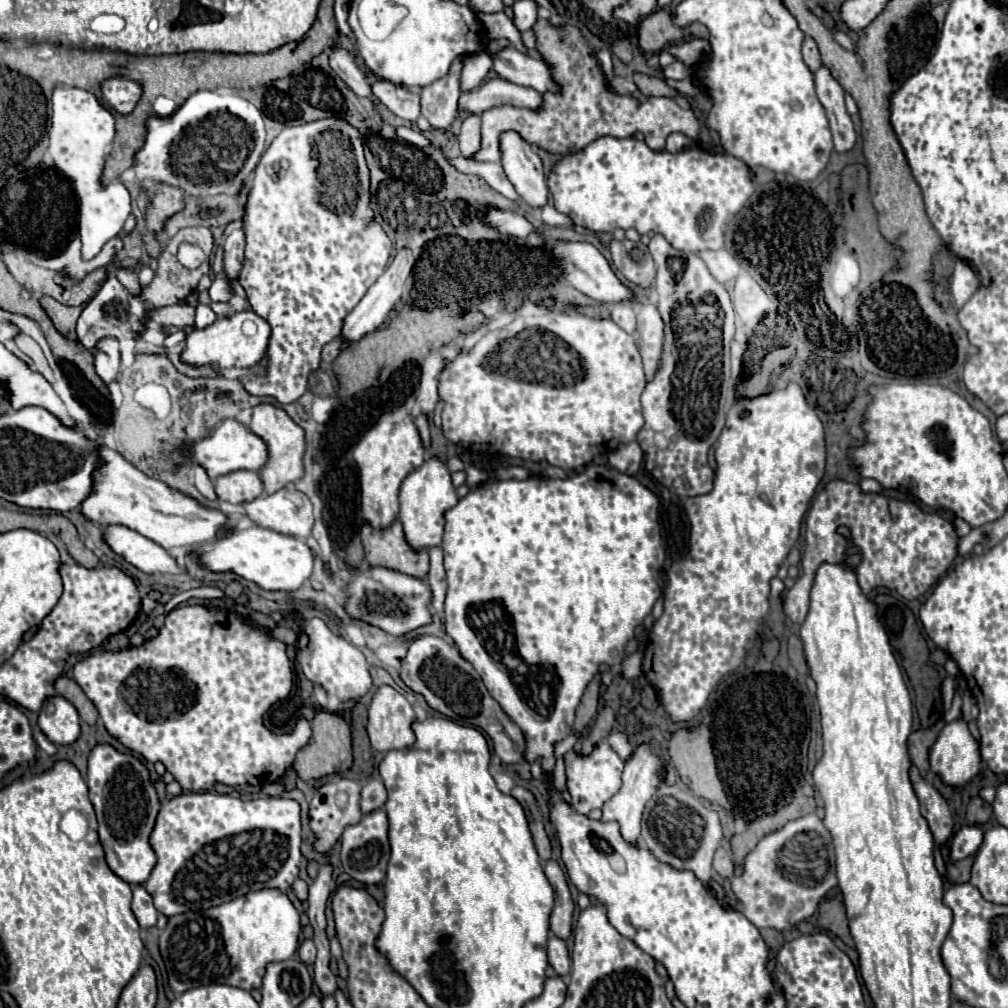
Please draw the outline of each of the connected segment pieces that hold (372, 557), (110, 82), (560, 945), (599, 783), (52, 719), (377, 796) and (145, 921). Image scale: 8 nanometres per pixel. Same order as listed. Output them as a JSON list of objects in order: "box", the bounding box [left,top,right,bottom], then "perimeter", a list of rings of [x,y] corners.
[{"box":[362,520,428,578],"perimeter":[[[394,520],[388,528],[362,528],[362,544],[370,566],[392,568],[410,576],[426,578],[428,574],[428,550],[414,550],[402,530],[402,522]]]},{"box":[102,76,142,114],"perimeter":[[[112,76],[102,82],[102,100],[104,104],[114,110],[116,114],[130,114],[134,112],[140,96],[142,96],[142,82],[130,80],[128,76]]]},{"box":[546,936,570,976],"perimeter":[[[550,936],[548,938],[548,946],[546,946],[546,952],[548,952],[548,962],[550,966],[556,970],[558,976],[564,976],[568,974],[570,970],[570,958],[568,958],[568,950],[566,950],[566,942],[558,936]]]},{"box":[564,742,624,814],"perimeter":[[[608,742],[596,744],[596,748],[590,756],[578,756],[574,752],[568,752],[564,762],[566,762],[566,776],[568,776],[566,786],[568,786],[568,792],[572,794],[572,808],[578,814],[588,814],[590,810],[602,808],[606,804],[606,800],[610,800],[610,796],[614,796],[622,784],[620,776],[624,770],[624,762],[608,746]]]},{"box":[38,696,80,744],"perimeter":[[[52,696],[40,710],[38,726],[54,744],[72,744],[80,736],[80,716],[74,704],[62,696]]]},{"box":[360,780,386,814],"perimeter":[[[368,780],[362,786],[360,792],[360,806],[362,806],[362,814],[368,814],[372,810],[380,810],[386,802],[386,788],[380,780]]]},{"box":[132,884,158,928],"perimeter":[[[134,884],[132,886],[132,892],[134,892],[134,898],[132,898],[132,912],[138,920],[138,924],[142,928],[150,928],[156,924],[156,918],[158,918],[158,910],[154,908],[154,902],[152,902],[152,896],[146,892],[144,886],[140,884]]]}]

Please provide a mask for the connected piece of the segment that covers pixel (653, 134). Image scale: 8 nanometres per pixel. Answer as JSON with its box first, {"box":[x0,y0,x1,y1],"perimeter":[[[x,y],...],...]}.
{"box":[474,20,700,162],"perimeter":[[[538,20],[534,26],[538,50],[542,52],[544,60],[552,66],[554,78],[562,84],[562,92],[558,94],[544,94],[544,108],[542,112],[532,112],[526,108],[512,108],[506,112],[506,106],[494,108],[494,112],[486,110],[482,118],[482,148],[474,156],[476,162],[500,162],[500,136],[502,132],[514,130],[526,140],[528,144],[536,144],[548,152],[556,154],[572,154],[582,150],[586,144],[594,142],[602,136],[614,138],[630,138],[634,132],[642,132],[646,144],[652,150],[662,150],[668,134],[682,132],[690,140],[700,136],[700,120],[692,110],[682,110],[670,98],[648,98],[644,104],[636,102],[630,96],[620,96],[612,92],[598,68],[596,56],[582,34],[572,28],[554,28],[546,20]]]}

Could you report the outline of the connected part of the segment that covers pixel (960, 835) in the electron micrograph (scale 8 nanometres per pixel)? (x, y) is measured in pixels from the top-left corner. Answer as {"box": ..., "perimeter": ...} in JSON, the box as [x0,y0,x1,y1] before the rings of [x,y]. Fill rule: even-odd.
{"box":[950,826,984,862],"perimeter":[[[964,826],[956,832],[956,836],[952,838],[952,846],[950,846],[950,858],[952,862],[962,860],[970,854],[974,854],[980,844],[984,840],[984,832],[978,826]]]}

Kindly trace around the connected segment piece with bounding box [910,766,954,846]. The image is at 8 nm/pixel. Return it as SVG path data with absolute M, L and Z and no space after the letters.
M912 766L910 770L910 778L914 782L914 790L920 800L920 810L930 826L934 842L938 846L944 846L952 836L952 828L954 828L954 818L948 808L948 802L938 794L938 790L930 784L930 780L924 780L918 774L916 766Z

